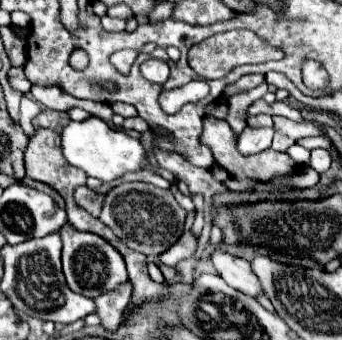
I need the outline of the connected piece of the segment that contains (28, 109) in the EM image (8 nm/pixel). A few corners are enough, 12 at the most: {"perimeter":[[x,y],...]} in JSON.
{"perimeter":[[23,96],[20,121],[25,134],[31,136],[35,128],[32,118],[39,114],[39,104]]}

